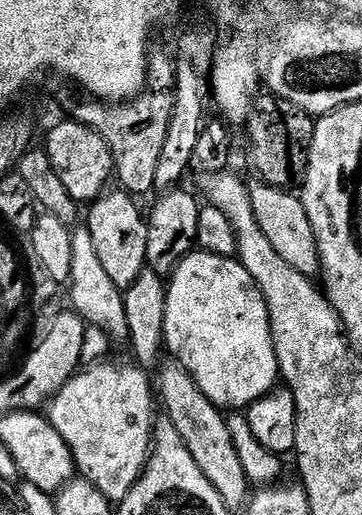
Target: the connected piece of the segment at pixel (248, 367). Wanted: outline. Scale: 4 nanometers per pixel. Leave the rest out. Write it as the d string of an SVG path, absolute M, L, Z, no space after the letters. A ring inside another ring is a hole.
M193 250L172 269L170 279L164 294L164 342L167 351L172 351L176 355L173 357L192 375L202 394L206 394L206 398L210 398L210 402L221 410L246 410L253 402L273 391L281 375L272 341L267 302L262 290L240 261Z

